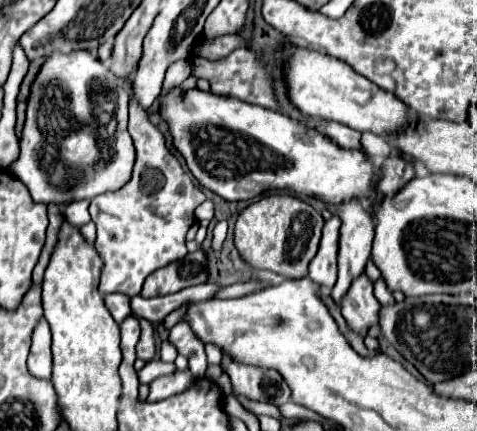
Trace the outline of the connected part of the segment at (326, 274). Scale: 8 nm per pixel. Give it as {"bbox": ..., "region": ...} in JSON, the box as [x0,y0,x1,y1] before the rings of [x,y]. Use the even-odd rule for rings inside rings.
{"bbox":[309,215,341,287],"region":[[[333,215],[325,221],[323,237],[319,243],[319,251],[309,263],[309,277],[321,287],[333,287],[337,281],[337,245],[339,245],[339,229],[341,219]]]}

